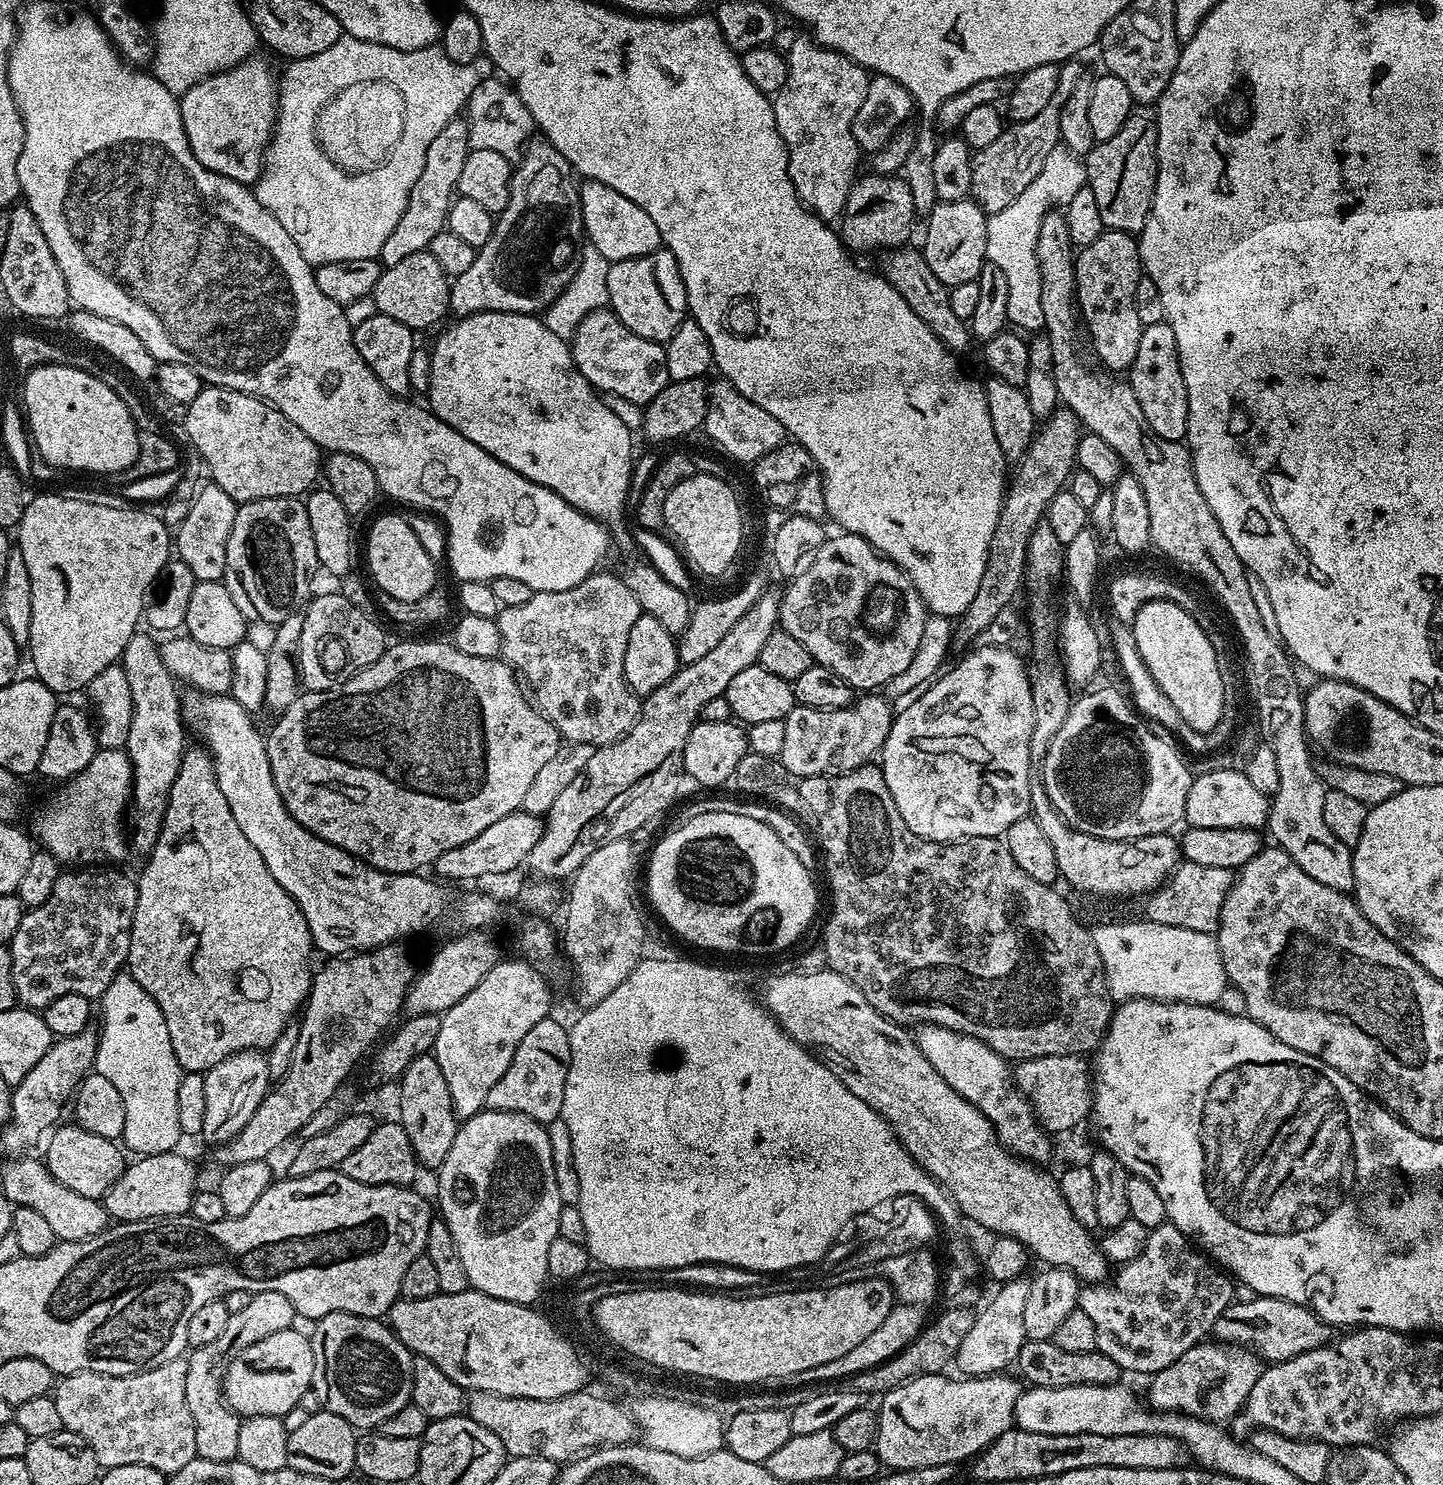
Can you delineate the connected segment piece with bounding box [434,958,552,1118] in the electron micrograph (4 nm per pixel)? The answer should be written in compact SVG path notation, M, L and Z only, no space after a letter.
M501 959L499 964L462 998L450 1010L440 1016L440 1029L436 1039L434 1055L438 1066L442 1070L442 1078L446 1078L446 1086L450 1086L452 1109L457 1117L467 1118L484 1108L486 1094L490 1094L490 1086L506 1074L506 1066L510 1066L510 1058L514 1058L514 1050L518 1050L518 1042L526 1038L526 1034L538 1022L549 1019L552 1008L552 992L548 984L535 972L533 965L527 959L520 960Z

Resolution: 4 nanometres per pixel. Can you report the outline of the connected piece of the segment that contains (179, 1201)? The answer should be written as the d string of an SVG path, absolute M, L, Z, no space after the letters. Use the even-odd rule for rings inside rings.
M173 1150L154 1154L153 1156L141 1156L133 1159L125 1167L124 1173L110 1186L110 1190L102 1197L102 1203L109 1217L116 1222L127 1222L129 1220L157 1220L163 1216L182 1216L191 1209L192 1197L198 1191L196 1185L196 1168L184 1156L179 1156L179 1151Z

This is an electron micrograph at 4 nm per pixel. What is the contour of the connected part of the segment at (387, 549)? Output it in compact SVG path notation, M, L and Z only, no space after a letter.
M380 516L368 532L368 568L384 596L406 602L422 598L437 587L436 564L420 536L400 516Z

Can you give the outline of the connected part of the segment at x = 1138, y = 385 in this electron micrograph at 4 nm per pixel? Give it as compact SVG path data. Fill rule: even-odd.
M1168 323L1144 326L1142 338L1138 342L1138 354L1134 354L1132 367L1127 369L1126 380L1132 385L1138 406L1142 406L1142 414L1146 414L1148 428L1154 430L1158 438L1183 441L1188 435L1186 382L1182 382L1182 366L1178 362L1178 341L1174 339L1174 330L1170 330Z

